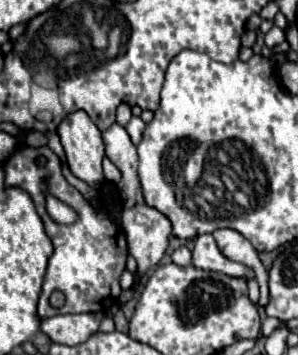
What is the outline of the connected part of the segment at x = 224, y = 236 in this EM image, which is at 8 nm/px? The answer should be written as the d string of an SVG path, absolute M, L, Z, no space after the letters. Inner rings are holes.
M230 228L214 230L212 236L216 238L216 244L218 244L220 252L222 252L226 258L236 260L236 262L242 262L242 264L254 268L256 280L262 284L258 304L260 304L260 306L266 306L268 300L270 300L270 292L268 292L268 270L262 266L262 262L260 262L260 258L258 258L258 252L254 250L254 246L252 246L240 232L230 230Z

